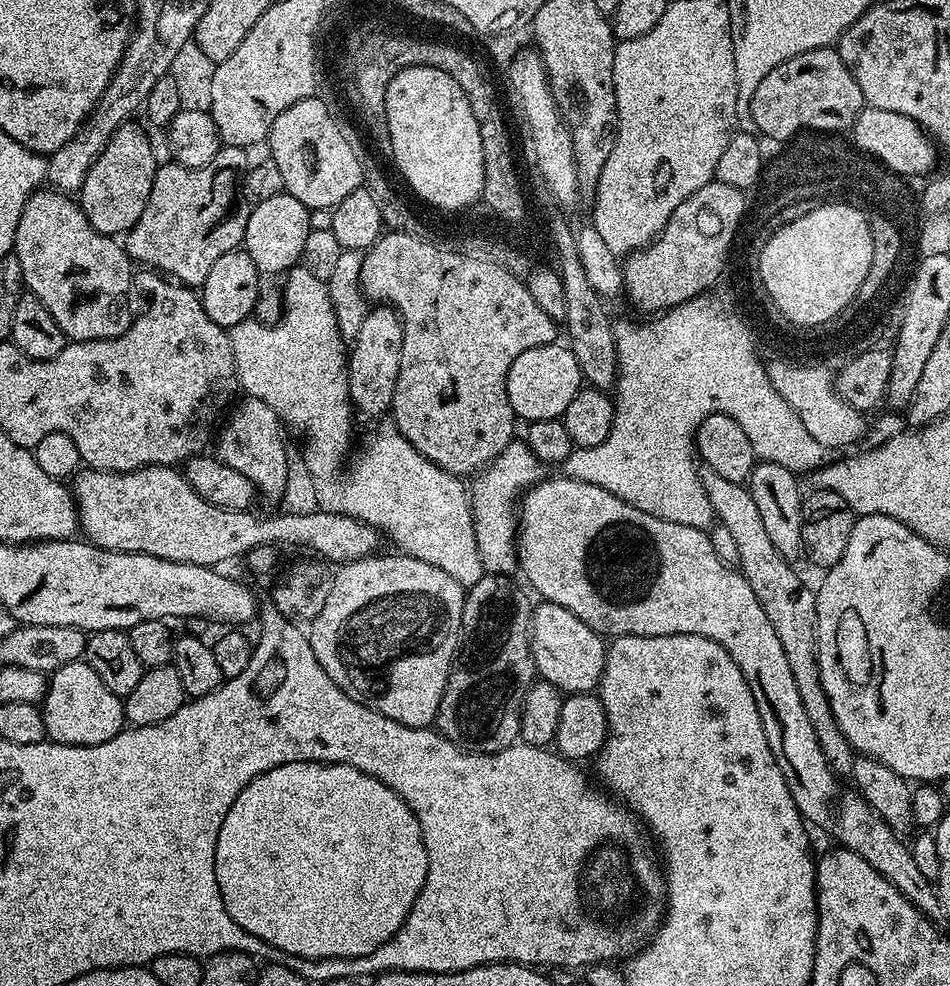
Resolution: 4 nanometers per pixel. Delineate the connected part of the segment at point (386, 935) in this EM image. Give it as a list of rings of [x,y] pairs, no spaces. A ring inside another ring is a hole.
[[[318,760],[302,762],[286,762],[282,766],[274,766],[266,770],[258,778],[251,780],[234,798],[226,818],[222,822],[222,830],[218,830],[218,842],[214,854],[214,870],[218,890],[222,894],[222,902],[242,926],[254,938],[262,938],[270,946],[282,950],[285,956],[301,956],[307,960],[329,960],[330,958],[362,958],[366,954],[374,954],[378,946],[382,946],[390,938],[396,936],[410,914],[428,873],[426,846],[422,838],[422,826],[410,806],[386,782],[366,774],[349,764],[322,764]]]

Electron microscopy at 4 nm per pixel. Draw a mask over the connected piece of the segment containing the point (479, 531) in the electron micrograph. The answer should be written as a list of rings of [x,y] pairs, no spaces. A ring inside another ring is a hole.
[[[513,442],[502,450],[471,481],[472,517],[478,554],[488,574],[512,574],[518,568],[518,501],[522,493],[541,479],[542,464],[524,442]]]

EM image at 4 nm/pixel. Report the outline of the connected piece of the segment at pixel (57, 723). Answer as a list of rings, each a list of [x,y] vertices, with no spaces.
[[[83,658],[74,662],[66,662],[66,666],[56,669],[48,677],[48,689],[42,701],[42,711],[46,724],[46,737],[53,744],[81,744],[82,746],[98,746],[102,742],[110,742],[119,732],[124,731],[124,702],[114,690],[106,687],[106,682],[94,674],[94,670]]]

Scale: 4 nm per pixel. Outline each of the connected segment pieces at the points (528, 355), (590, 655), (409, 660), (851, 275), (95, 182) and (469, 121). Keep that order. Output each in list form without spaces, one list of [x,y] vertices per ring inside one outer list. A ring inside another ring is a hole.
[[[560,342],[522,350],[522,354],[514,358],[514,366],[510,366],[506,378],[506,394],[510,398],[510,406],[517,418],[525,422],[561,419],[566,406],[570,406],[574,394],[578,394],[581,387],[578,358],[574,358],[571,348]]]
[[[540,602],[532,609],[532,657],[537,677],[550,682],[561,692],[592,692],[600,683],[606,651],[605,637],[595,632],[582,618],[570,614],[566,606]]]
[[[373,554],[366,558],[350,560],[347,564],[341,564],[335,569],[332,578],[332,589],[326,604],[320,613],[310,621],[307,629],[308,641],[314,650],[314,658],[334,678],[334,682],[354,702],[362,702],[368,708],[374,709],[378,714],[390,718],[399,724],[405,724],[411,728],[427,728],[435,725],[436,715],[442,702],[442,694],[446,690],[448,676],[452,672],[453,663],[458,655],[460,646],[460,627],[462,626],[462,606],[464,605],[465,589],[446,570],[438,570],[438,566],[430,566],[430,562],[422,562],[413,556],[395,554],[396,556],[384,556],[385,554]]]
[[[823,204],[780,227],[765,242],[760,256],[761,281],[774,306],[793,324],[808,328],[824,324],[842,311],[858,294],[858,286],[862,286],[869,270],[870,237],[860,212],[852,212],[852,208],[826,208]]]
[[[129,122],[121,126],[106,142],[100,157],[90,166],[86,182],[78,193],[80,209],[86,214],[90,226],[103,236],[113,238],[126,234],[142,218],[146,202],[150,202],[150,186],[154,186],[154,174],[158,167],[152,140],[136,125]]]
[[[412,64],[396,72],[384,91],[384,122],[386,135],[395,140],[400,166],[418,189],[416,195],[422,197],[425,205],[436,210],[441,205],[462,205],[482,192],[484,155],[482,134],[478,134],[478,118],[474,118],[462,86],[458,86],[446,70],[438,70],[432,64]]]

